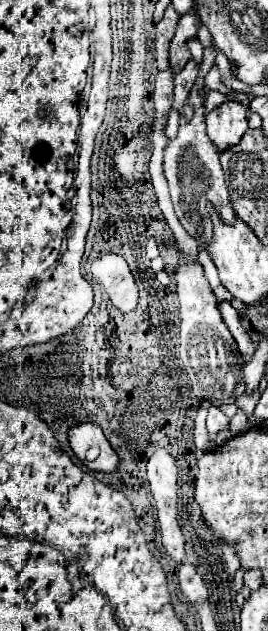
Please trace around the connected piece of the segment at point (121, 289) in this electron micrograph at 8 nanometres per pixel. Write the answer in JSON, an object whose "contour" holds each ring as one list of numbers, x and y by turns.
{"contour":[[107,253,93,261,91,265,93,279,107,291,111,303,127,313,137,305,137,285,127,267,127,261,121,255]]}

